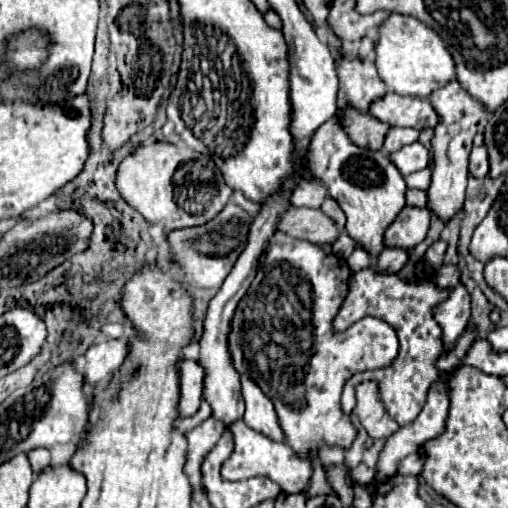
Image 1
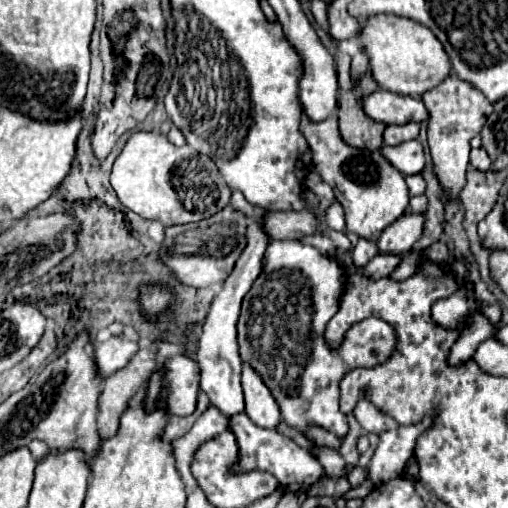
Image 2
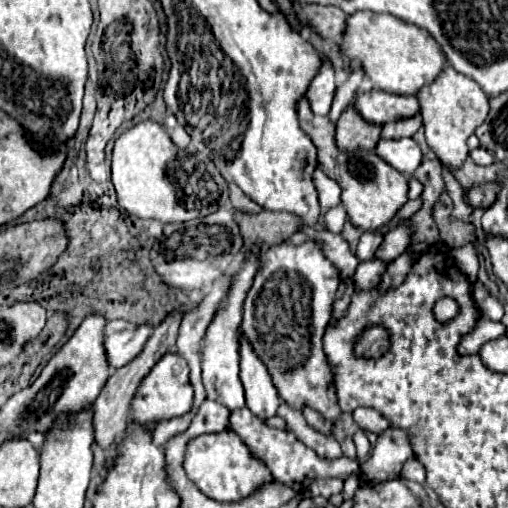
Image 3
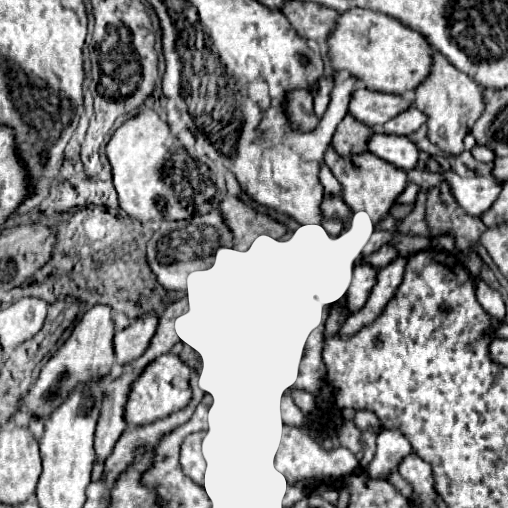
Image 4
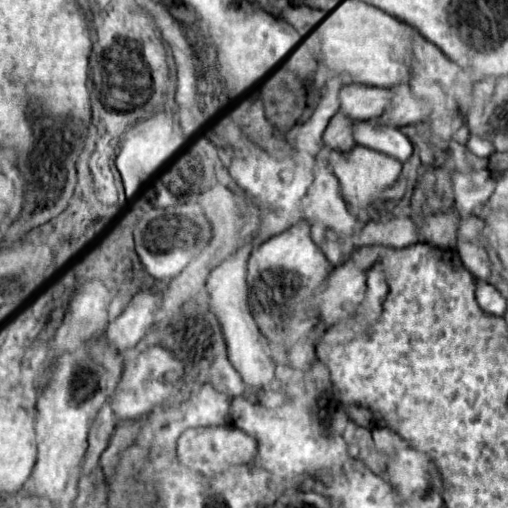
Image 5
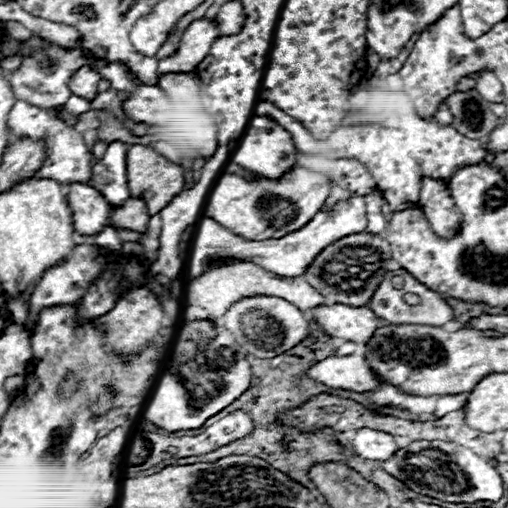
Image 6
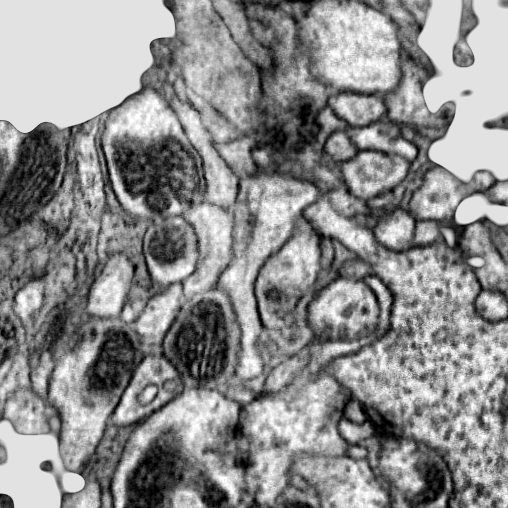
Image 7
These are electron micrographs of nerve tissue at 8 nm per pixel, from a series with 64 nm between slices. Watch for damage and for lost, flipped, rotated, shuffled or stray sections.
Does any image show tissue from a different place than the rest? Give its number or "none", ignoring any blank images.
none

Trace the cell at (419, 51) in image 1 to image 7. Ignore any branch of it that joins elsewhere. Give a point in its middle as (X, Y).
(355, 47)

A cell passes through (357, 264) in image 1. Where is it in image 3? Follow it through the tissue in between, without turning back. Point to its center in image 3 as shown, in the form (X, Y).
(369, 243)

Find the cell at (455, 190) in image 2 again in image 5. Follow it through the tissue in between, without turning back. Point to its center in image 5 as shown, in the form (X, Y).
(434, 80)

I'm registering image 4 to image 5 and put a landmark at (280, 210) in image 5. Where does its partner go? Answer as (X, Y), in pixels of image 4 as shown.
(289, 219)

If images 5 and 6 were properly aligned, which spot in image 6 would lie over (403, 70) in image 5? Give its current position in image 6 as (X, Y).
(39, 175)

